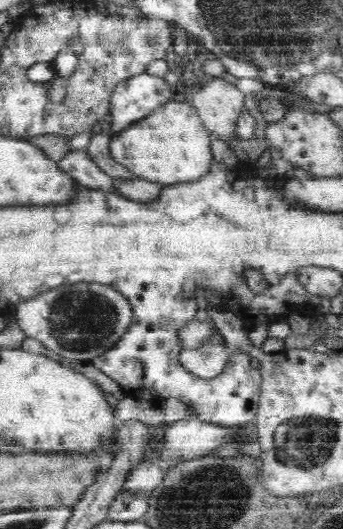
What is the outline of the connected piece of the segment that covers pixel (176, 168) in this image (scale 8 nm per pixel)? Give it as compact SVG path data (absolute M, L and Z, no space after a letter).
M170 100L122 133L115 134L110 150L114 160L138 178L168 186L198 180L212 169L210 137L190 100Z

